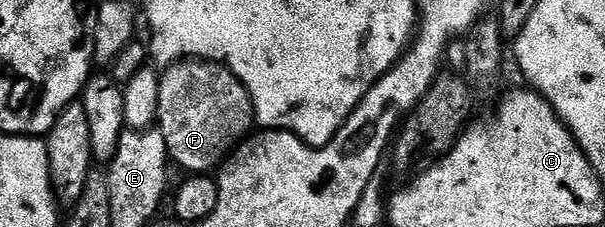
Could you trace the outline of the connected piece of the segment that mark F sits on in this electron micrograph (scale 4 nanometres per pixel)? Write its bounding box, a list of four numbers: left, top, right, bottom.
[157,58,255,174]

